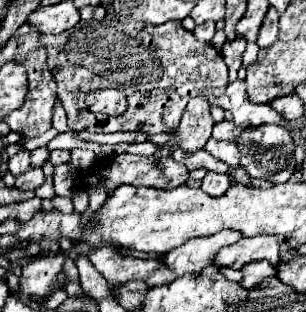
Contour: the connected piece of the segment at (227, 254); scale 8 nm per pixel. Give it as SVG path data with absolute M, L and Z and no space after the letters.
M279 236L241 238L237 244L231 244L219 250L219 256L215 258L215 266L231 266L235 270L241 270L243 264L249 264L255 260L267 260L275 268L279 268L281 266L279 252L281 252Z

